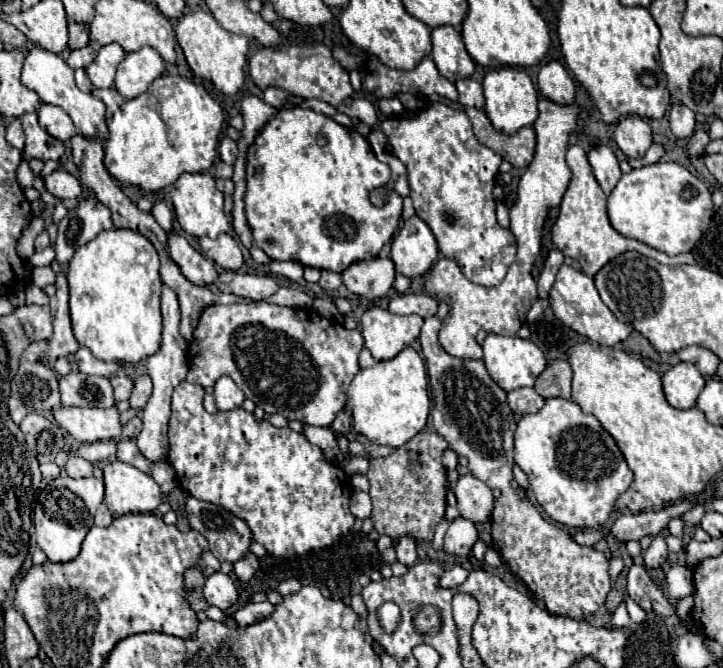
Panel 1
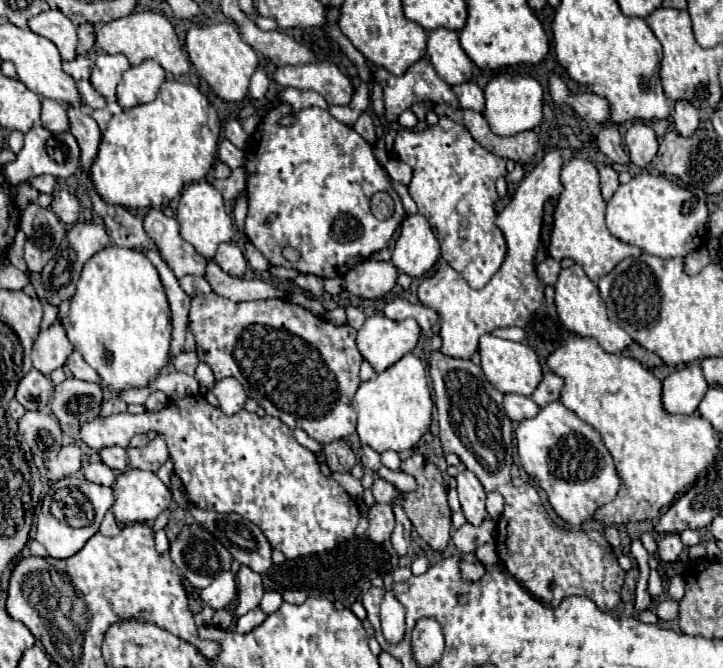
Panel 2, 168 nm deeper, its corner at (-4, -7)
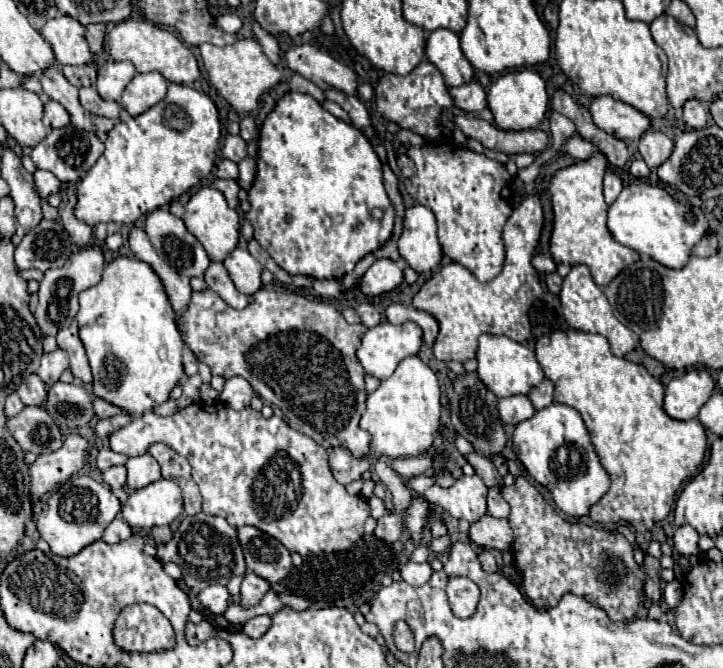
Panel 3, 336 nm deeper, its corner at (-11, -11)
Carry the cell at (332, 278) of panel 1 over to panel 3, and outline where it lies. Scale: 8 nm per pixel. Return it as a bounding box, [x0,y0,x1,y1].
[312,279,342,299]

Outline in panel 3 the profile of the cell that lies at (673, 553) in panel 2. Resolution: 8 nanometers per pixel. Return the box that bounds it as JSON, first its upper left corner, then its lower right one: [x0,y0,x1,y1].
[674,525,698,555]

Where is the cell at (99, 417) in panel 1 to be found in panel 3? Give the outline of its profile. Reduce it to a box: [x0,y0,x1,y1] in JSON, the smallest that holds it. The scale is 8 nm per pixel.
[110,403,370,557]

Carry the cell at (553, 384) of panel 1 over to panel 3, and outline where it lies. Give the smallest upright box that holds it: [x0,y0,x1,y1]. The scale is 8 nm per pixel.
[528,379,554,409]

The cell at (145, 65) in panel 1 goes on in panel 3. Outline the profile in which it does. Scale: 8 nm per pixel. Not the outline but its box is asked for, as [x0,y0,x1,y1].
[122,71,168,117]

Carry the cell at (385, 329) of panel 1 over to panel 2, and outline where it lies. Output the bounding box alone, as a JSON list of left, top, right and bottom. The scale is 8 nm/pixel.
[357,315,421,373]

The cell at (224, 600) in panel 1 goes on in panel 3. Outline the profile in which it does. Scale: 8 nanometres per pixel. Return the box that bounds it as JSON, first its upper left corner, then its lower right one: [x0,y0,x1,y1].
[198,585,230,615]

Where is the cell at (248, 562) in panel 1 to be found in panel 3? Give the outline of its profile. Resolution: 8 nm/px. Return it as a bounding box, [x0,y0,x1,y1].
[240,571,270,607]

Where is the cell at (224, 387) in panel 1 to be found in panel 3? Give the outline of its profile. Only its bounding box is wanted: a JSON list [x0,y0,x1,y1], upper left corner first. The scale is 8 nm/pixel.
[220,377,254,411]

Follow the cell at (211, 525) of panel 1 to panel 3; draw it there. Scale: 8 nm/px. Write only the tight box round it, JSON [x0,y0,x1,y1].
[238,527,292,583]

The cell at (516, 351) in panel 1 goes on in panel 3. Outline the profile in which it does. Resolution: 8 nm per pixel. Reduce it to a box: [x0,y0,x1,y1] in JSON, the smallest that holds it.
[476,333,544,397]

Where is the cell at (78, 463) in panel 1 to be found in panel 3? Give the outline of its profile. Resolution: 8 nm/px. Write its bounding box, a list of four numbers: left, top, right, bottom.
[102,465,128,505]

